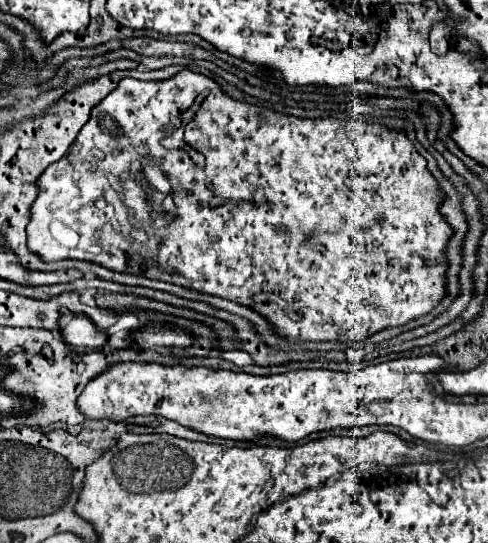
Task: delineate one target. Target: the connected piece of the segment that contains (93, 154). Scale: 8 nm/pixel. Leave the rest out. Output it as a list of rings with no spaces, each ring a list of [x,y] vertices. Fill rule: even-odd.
[[[184,68],[182,72],[178,72],[176,76],[168,78],[168,80],[160,80],[160,82],[142,82],[142,80],[134,80],[134,78],[124,78],[114,92],[110,92],[90,114],[90,120],[82,126],[82,130],[78,132],[76,142],[70,146],[70,152],[66,152],[66,156],[62,156],[58,162],[54,162],[52,166],[46,168],[46,172],[42,174],[42,180],[38,180],[38,184],[42,184],[42,192],[38,194],[38,200],[34,202],[34,210],[30,216],[30,224],[26,228],[28,232],[28,248],[36,254],[40,254],[44,260],[62,260],[62,258],[78,258],[78,260],[88,260],[88,262],[96,262],[102,264],[106,268],[118,270],[118,272],[128,272],[128,274],[142,274],[148,278],[158,278],[158,280],[168,280],[180,286],[188,286],[194,288],[198,292],[208,292],[208,294],[216,294],[234,302],[240,302],[244,306],[252,306],[254,310],[258,310],[262,316],[266,316],[274,326],[276,332],[290,338],[292,342],[298,340],[340,340],[340,342],[362,342],[366,336],[380,332],[384,328],[390,326],[402,326],[412,318],[424,316],[432,310],[432,306],[438,304],[438,300],[444,296],[444,272],[446,272],[446,260],[444,260],[444,246],[448,242],[448,238],[452,236],[450,226],[446,224],[444,216],[438,212],[440,200],[442,200],[442,192],[438,190],[436,180],[432,178],[432,174],[426,170],[426,160],[416,152],[414,144],[404,136],[404,132],[396,132],[390,130],[381,124],[368,124],[359,120],[341,120],[338,122],[338,136],[334,138],[334,130],[330,126],[330,140],[326,138],[326,134],[320,134],[316,126],[318,122],[314,120],[302,120],[302,118],[294,118],[294,116],[286,116],[280,112],[272,112],[254,104],[246,104],[246,102],[236,102],[230,96],[226,96],[220,86],[198,72],[192,72],[188,68]],[[164,108],[182,108],[182,112],[186,110],[197,110],[195,116],[190,116],[188,112],[188,124],[184,130],[184,141],[186,144],[201,152],[205,156],[206,166],[200,168],[192,162],[192,158],[188,156],[186,150],[166,150],[164,146],[160,146],[160,158],[162,162],[156,164],[160,166],[170,184],[172,184],[172,198],[176,204],[176,210],[172,212],[172,220],[168,220],[168,230],[160,230],[160,218],[154,216],[154,208],[152,208],[152,200],[148,196],[148,192],[144,190],[144,186],[130,176],[130,164],[134,160],[140,160],[142,164],[146,164],[150,160],[150,148],[154,148],[154,144],[158,144],[164,134]],[[214,196],[222,198],[220,206],[210,206],[210,200]]]

